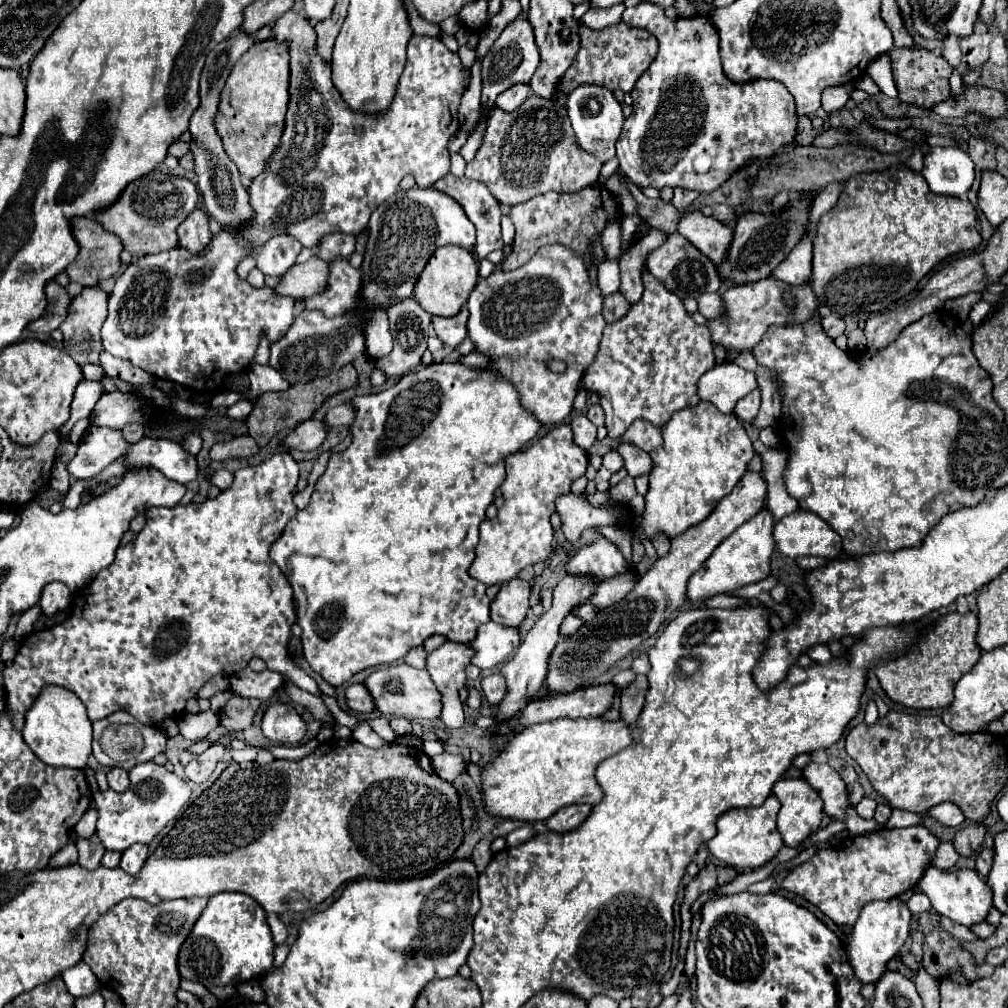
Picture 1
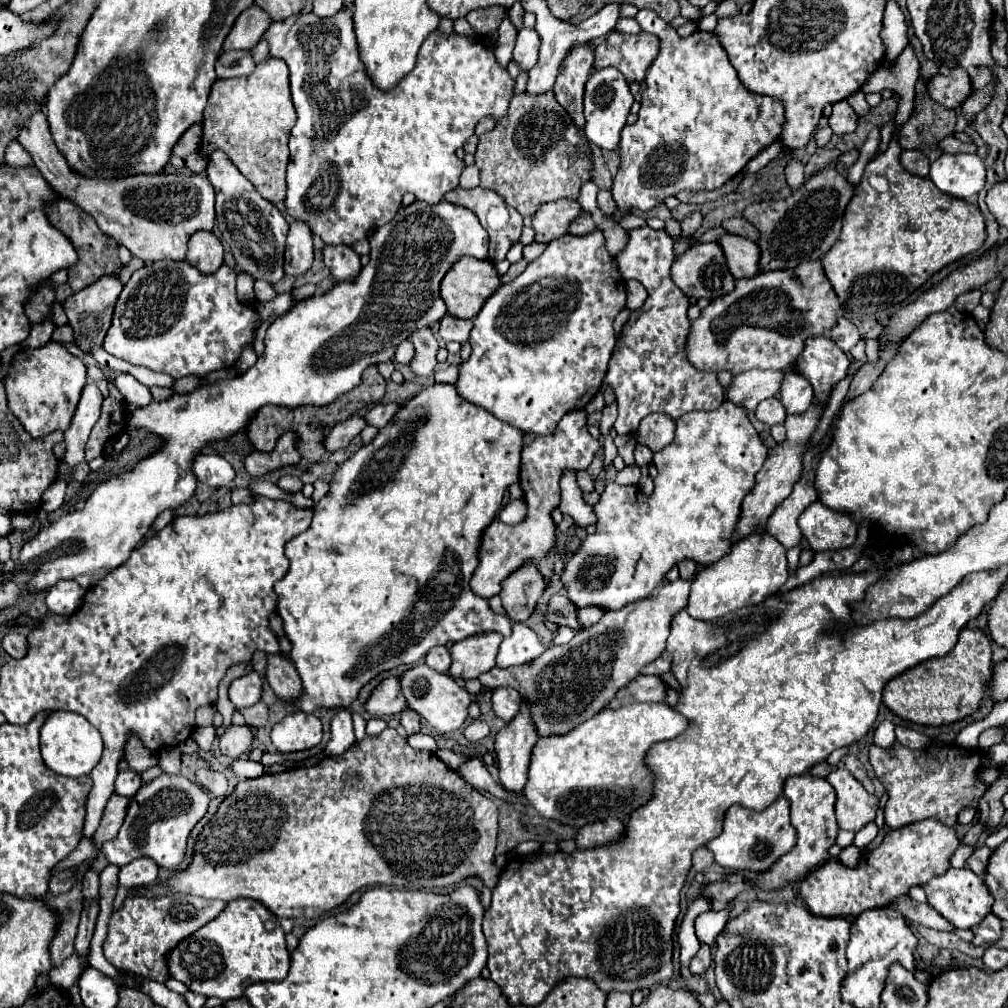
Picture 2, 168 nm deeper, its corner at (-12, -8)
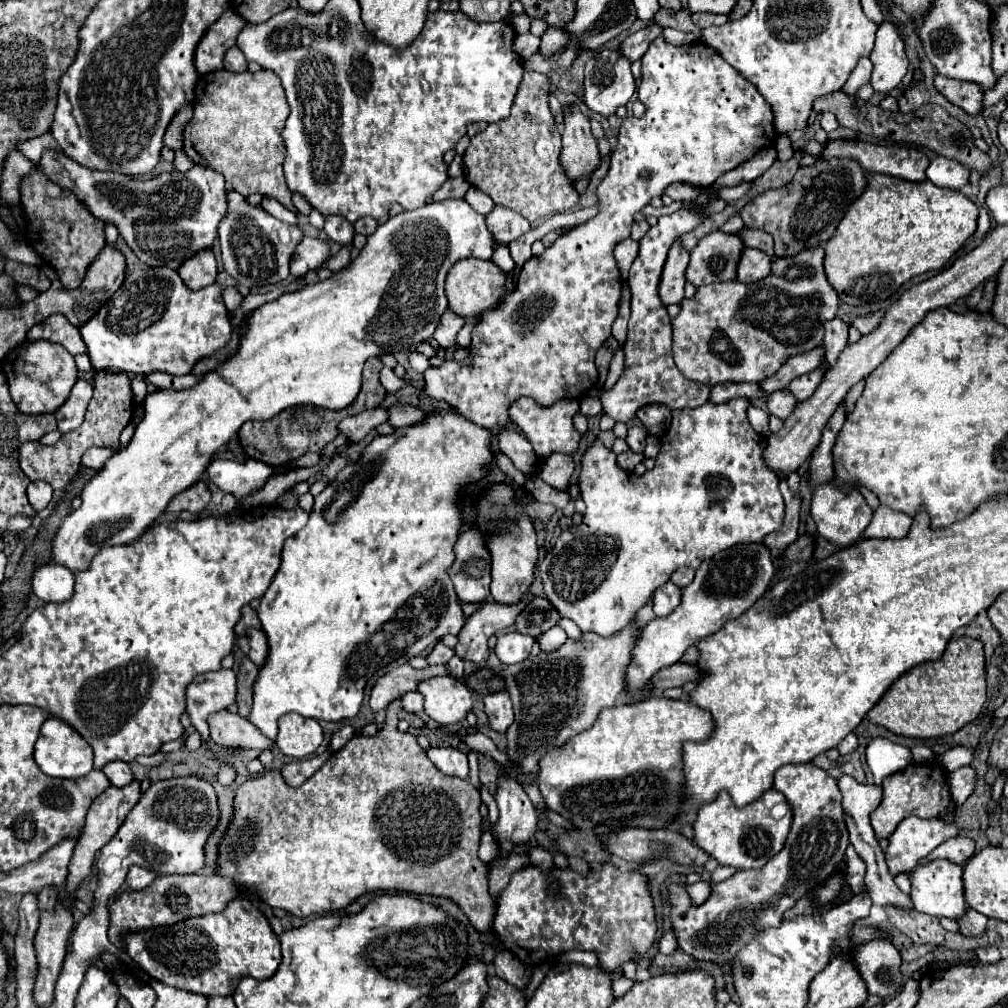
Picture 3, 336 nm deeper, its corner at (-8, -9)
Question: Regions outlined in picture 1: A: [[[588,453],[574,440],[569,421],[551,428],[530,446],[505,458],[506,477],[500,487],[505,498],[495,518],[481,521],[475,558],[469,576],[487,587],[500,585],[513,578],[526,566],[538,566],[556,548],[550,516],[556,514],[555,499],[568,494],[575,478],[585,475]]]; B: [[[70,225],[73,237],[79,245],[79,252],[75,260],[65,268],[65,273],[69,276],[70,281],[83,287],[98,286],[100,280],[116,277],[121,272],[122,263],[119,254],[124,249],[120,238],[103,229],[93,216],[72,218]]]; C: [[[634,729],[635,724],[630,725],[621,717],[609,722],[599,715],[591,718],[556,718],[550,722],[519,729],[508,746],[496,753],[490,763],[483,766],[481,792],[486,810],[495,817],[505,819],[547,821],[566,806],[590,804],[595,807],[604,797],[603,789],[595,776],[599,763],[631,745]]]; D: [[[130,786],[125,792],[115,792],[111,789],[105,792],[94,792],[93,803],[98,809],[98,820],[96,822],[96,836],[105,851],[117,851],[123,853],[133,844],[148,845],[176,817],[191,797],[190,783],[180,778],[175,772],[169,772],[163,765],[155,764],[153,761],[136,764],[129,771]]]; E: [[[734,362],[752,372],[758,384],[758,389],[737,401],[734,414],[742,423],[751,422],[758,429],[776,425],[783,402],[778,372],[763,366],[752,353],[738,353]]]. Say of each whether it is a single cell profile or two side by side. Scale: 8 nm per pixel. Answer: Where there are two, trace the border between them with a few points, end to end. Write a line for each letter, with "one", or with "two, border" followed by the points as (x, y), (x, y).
A: one
B: one
C: one
D: one
E: two, border (758, 389), (760, 405), (752, 423)

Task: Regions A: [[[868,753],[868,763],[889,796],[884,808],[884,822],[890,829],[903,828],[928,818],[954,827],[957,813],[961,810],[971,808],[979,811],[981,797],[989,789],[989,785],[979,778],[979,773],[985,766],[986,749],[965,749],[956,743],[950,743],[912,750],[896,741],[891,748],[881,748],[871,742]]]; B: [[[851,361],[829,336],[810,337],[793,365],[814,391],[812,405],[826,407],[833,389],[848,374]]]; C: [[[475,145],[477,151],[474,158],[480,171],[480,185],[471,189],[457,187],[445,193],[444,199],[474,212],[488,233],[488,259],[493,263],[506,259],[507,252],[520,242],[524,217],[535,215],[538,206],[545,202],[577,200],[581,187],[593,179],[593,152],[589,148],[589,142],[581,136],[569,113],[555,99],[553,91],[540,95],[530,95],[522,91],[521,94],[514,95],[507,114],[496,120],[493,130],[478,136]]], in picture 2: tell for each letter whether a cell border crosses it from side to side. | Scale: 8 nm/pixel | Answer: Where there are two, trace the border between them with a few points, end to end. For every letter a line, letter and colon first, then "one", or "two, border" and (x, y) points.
A: one
B: one
C: two, border (480, 184), (482, 187), (497, 193), (523, 217)

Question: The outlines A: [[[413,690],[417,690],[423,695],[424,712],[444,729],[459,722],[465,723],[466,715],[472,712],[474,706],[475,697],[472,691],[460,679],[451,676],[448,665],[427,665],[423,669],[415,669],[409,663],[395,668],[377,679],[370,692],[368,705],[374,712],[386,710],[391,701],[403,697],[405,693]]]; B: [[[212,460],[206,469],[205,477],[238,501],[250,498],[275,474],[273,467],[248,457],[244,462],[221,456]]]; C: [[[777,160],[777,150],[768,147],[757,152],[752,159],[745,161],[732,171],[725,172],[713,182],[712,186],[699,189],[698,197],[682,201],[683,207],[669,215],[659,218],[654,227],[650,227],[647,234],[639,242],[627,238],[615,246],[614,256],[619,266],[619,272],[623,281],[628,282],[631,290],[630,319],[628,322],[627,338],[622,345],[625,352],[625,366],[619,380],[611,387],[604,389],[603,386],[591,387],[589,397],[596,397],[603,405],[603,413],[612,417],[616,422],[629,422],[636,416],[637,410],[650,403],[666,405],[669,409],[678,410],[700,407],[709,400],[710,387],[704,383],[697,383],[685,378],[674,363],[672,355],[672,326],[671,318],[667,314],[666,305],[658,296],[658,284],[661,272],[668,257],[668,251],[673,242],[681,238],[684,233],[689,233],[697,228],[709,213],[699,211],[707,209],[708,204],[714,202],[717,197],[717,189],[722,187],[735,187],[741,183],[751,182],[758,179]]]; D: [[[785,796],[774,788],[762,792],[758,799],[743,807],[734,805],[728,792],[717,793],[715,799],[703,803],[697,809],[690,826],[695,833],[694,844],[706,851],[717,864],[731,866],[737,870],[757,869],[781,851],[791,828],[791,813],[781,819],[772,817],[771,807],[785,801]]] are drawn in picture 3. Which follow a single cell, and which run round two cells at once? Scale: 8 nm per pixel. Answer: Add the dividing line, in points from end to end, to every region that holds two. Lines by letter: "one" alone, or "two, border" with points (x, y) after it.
A: two, border (450, 675), (443, 674), (424, 678), (417, 685), (417, 689)
B: one
C: two, border (638, 242), (637, 254), (630, 264), (627, 280)
D: one

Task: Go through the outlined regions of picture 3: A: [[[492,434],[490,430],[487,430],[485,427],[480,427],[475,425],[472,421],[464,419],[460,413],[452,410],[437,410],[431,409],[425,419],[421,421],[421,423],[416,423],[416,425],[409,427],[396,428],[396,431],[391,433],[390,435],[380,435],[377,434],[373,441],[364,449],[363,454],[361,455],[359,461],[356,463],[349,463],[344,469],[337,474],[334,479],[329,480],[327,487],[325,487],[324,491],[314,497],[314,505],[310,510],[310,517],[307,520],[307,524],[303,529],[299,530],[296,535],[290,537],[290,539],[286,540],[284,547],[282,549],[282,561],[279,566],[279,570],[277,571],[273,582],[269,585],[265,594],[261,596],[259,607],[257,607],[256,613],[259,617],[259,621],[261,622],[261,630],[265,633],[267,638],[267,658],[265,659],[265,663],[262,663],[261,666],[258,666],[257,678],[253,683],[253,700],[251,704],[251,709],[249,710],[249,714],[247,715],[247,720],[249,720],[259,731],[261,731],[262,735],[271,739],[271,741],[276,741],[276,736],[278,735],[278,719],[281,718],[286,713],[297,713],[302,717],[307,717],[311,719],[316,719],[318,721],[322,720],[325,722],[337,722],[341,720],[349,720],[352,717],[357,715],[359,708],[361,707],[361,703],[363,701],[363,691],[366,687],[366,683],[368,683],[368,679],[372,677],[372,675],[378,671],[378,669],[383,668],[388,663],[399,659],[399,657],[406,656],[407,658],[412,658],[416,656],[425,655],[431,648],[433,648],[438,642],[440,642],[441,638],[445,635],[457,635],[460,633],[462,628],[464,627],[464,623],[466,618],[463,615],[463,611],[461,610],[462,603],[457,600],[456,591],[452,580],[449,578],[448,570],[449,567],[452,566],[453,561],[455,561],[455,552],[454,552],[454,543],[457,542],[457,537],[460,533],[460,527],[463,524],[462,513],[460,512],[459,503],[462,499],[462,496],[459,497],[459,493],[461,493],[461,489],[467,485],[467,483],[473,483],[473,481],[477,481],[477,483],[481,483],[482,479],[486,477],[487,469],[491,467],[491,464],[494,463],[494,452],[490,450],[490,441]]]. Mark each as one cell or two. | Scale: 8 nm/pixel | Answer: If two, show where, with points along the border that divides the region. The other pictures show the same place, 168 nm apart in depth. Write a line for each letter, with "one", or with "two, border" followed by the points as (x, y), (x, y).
A: one

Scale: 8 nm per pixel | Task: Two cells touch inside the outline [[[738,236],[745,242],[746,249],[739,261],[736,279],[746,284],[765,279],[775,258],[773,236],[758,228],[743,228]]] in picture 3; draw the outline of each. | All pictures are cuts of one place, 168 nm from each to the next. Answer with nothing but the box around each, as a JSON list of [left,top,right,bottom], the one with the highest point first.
[[739,228,774,260],[736,248,772,283]]

